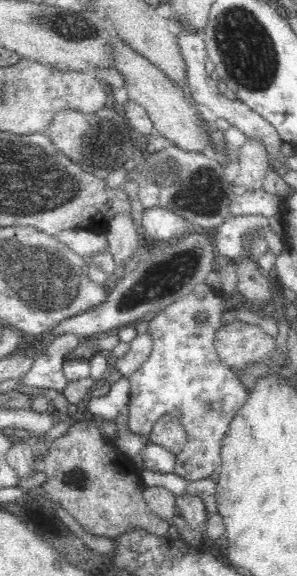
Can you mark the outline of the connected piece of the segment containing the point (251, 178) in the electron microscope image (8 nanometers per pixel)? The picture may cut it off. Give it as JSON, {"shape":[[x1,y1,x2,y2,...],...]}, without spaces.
{"shape":[[247,139,238,151,237,163,240,168,235,182,236,185,243,187,239,191,262,189,263,179,271,168,271,161,262,141,260,139]]}

